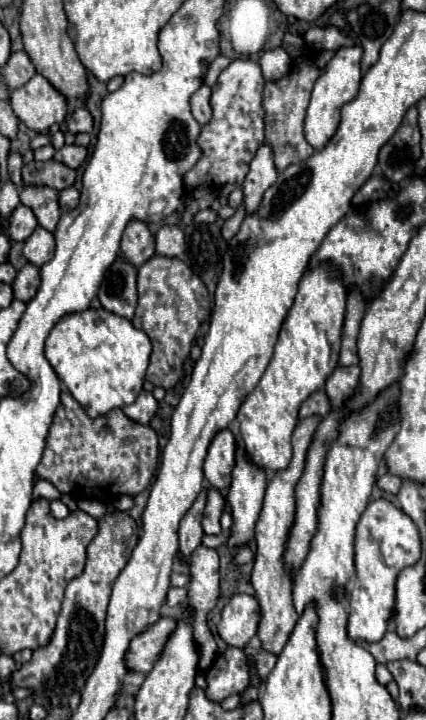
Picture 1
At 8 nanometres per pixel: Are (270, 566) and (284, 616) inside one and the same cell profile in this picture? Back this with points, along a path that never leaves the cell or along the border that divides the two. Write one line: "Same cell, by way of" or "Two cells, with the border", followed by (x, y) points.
Same cell, by way of (285, 615)

